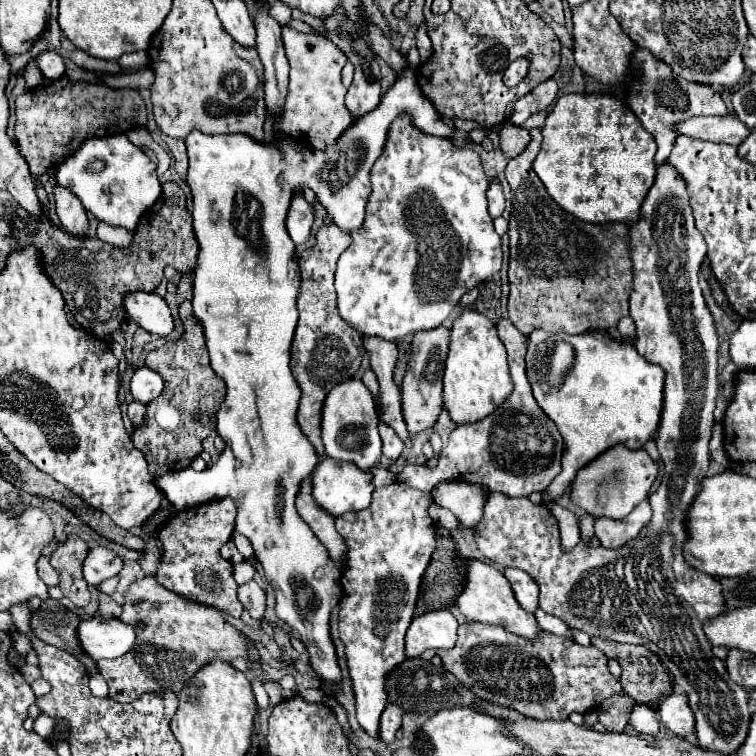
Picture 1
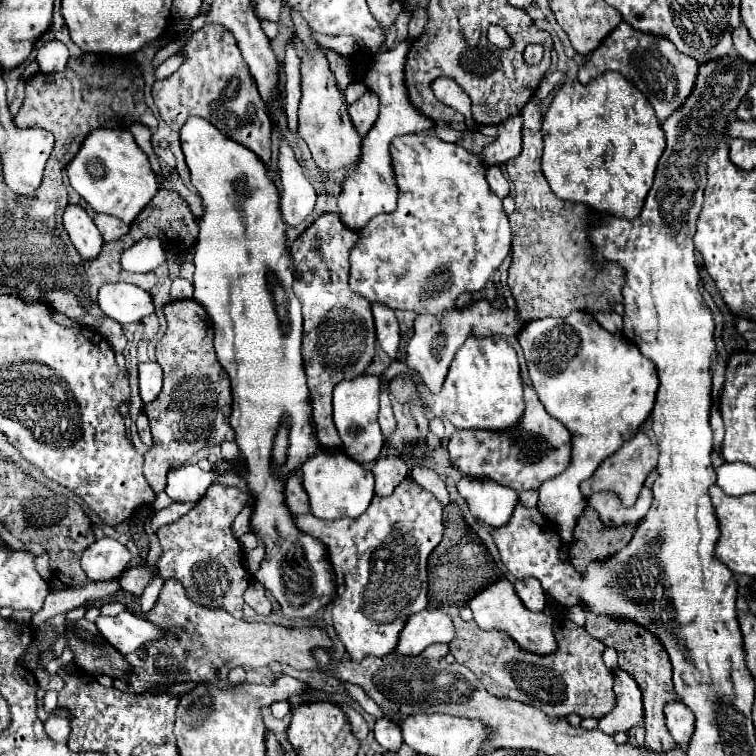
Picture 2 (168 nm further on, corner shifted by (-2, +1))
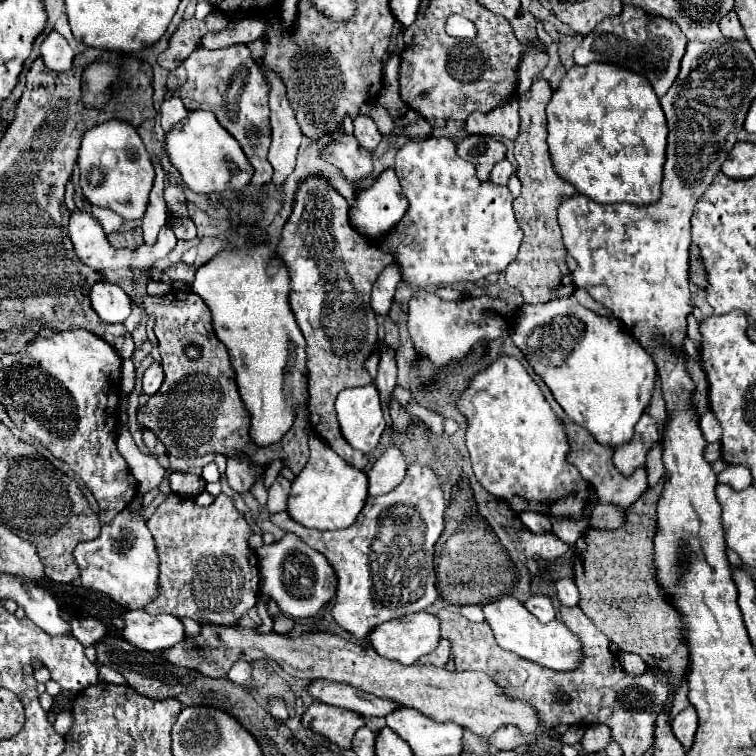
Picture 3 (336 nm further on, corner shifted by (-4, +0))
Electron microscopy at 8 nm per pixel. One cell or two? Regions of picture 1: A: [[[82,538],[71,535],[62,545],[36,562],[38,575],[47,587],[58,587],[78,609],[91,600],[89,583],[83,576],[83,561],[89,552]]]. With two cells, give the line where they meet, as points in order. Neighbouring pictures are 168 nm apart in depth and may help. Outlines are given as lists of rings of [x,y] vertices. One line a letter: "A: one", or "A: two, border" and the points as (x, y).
A: two, border (50, 555), (49, 563), (58, 573), (58, 586)

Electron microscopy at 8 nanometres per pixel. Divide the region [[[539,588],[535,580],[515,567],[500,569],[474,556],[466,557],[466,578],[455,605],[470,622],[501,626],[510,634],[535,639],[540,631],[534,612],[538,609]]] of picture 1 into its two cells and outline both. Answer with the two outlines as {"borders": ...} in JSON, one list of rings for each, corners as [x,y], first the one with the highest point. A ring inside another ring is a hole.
{"borders":[[[[474,556],[466,557],[466,578],[461,594],[456,598],[455,605],[470,622],[501,626],[510,634],[523,638],[535,639],[540,631],[534,613],[521,608],[515,599],[511,584],[504,576],[502,569],[496,565]]],[[[515,567],[504,568],[502,572],[508,578],[515,599],[519,602],[521,608],[534,613],[538,609],[539,596],[539,588],[535,580],[527,572]]]]}

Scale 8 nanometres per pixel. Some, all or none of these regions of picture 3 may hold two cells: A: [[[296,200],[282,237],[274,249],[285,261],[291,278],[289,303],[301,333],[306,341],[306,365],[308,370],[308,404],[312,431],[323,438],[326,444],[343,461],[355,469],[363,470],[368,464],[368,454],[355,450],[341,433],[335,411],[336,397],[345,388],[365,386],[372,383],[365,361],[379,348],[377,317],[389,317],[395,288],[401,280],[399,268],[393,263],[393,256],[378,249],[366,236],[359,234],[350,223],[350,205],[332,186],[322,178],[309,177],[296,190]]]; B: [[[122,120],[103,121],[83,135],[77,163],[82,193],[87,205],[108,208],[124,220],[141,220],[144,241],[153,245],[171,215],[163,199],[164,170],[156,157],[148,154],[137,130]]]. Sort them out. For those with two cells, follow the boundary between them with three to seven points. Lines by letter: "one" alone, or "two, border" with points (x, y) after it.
A: two, border (392, 263), (372, 283), (369, 303), (376, 314)
B: two, border (152, 156), (151, 161), (155, 175), (142, 218)

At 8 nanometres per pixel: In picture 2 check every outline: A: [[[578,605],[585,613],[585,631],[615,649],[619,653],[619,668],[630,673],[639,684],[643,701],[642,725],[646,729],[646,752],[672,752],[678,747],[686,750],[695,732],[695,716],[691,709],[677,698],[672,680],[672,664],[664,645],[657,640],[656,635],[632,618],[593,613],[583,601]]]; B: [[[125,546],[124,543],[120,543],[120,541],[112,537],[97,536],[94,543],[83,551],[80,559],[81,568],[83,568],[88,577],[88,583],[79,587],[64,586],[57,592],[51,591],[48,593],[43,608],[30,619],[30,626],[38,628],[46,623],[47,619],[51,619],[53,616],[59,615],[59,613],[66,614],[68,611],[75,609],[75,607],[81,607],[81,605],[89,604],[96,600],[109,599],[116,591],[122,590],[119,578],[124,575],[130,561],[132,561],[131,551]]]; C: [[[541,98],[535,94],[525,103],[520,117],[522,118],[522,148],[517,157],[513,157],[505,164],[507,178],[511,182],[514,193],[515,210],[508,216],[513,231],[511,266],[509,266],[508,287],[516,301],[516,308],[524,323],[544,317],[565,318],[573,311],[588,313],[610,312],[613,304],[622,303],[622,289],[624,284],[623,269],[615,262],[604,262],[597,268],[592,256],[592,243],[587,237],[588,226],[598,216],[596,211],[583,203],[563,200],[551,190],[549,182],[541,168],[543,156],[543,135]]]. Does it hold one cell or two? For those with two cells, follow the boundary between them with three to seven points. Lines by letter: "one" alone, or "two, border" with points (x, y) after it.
A: two, border (677, 700), (670, 701), (663, 708), (663, 711), (667, 730), (679, 746)
B: two, border (118, 580), (103, 581), (88, 582)
C: one

